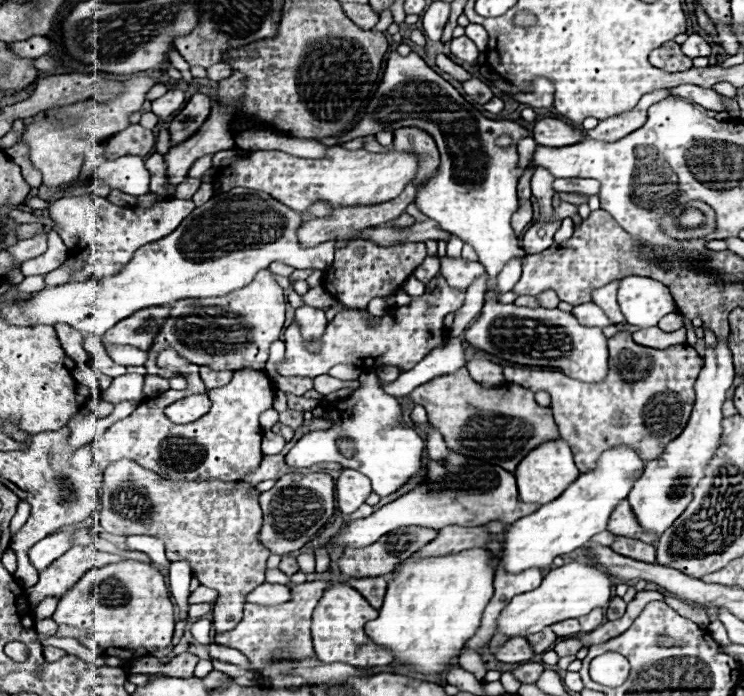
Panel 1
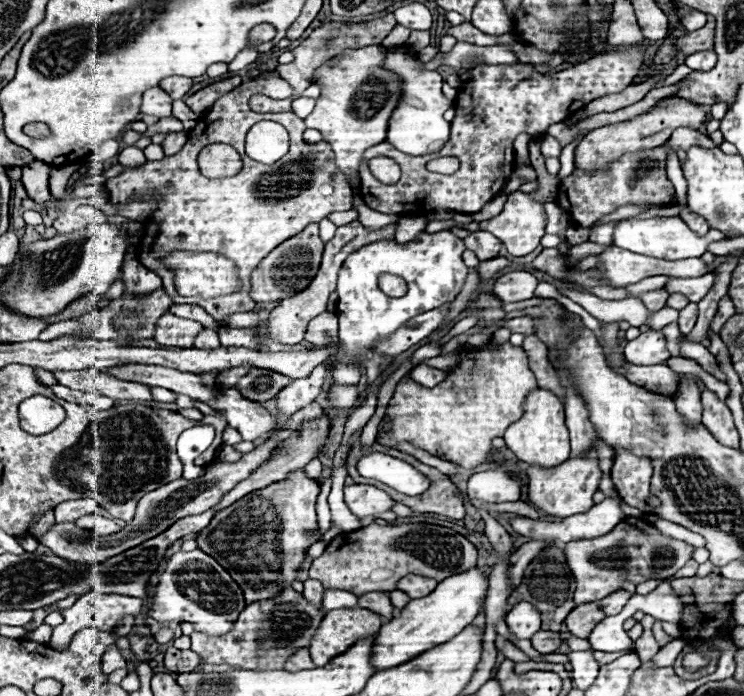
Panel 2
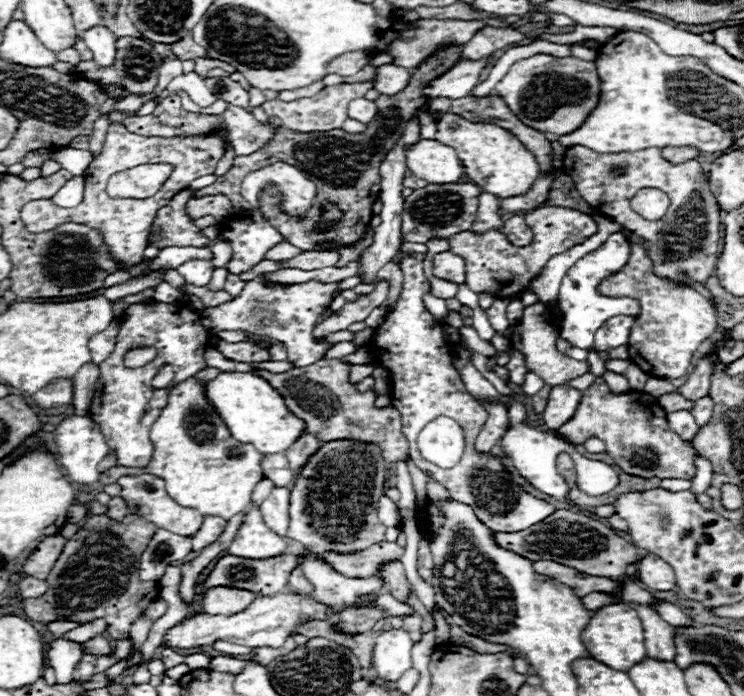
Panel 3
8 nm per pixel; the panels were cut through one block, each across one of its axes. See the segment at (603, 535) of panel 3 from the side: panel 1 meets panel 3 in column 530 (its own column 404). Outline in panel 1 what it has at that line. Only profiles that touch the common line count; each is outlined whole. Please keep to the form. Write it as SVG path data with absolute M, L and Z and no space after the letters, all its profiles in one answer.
M396 528L388 532L388 536L382 536L380 540L376 540L376 544L370 544L368 548L346 548L338 560L338 568L344 576L350 576L350 578L382 576L382 574L394 572L396 564L410 558L424 544L432 542L436 536L438 536L438 530L432 530L432 528Z

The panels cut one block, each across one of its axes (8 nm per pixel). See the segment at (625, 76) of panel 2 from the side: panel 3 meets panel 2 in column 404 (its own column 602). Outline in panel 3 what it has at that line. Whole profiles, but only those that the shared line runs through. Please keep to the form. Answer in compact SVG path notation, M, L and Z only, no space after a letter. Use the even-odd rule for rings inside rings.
M568 148L562 168L572 176L576 190L594 208L594 212L608 216L650 242L646 252L652 258L654 272L658 276L680 280L682 284L690 284L692 280L706 282L712 276L720 254L720 206L698 160L674 166L662 158L660 148L620 154L596 154L590 148ZM614 166L622 166L624 172L610 174L610 168ZM648 186L668 192L672 200L666 216L658 222L648 222L630 208L632 196L636 196L640 188Z

